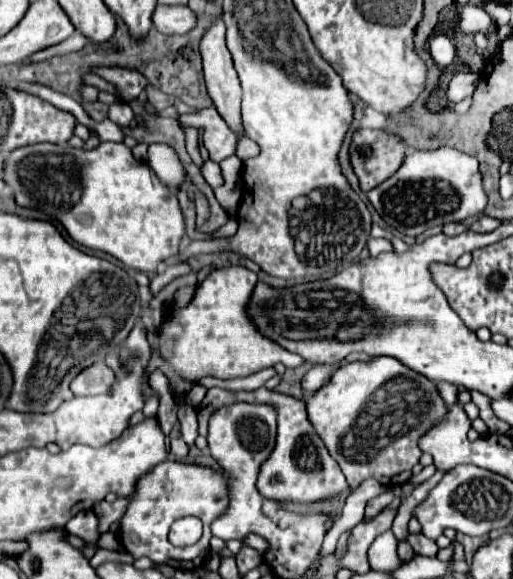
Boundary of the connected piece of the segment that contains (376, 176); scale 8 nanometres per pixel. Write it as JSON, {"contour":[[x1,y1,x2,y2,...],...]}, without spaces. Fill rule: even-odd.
{"contour":[[358,129,350,147,350,161,362,191,390,179,406,157,406,143,384,129]]}

